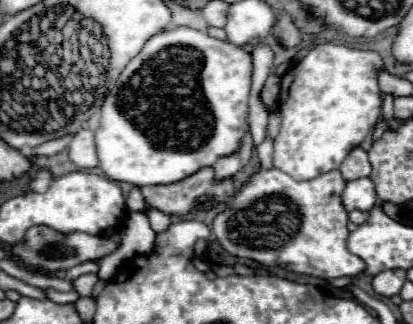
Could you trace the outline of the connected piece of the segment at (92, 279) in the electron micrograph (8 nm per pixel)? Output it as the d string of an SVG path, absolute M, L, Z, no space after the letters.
M86 273L86 275L80 275L78 279L74 279L72 285L74 285L74 291L78 291L80 297L90 297L96 281L98 281L98 277L94 273Z

